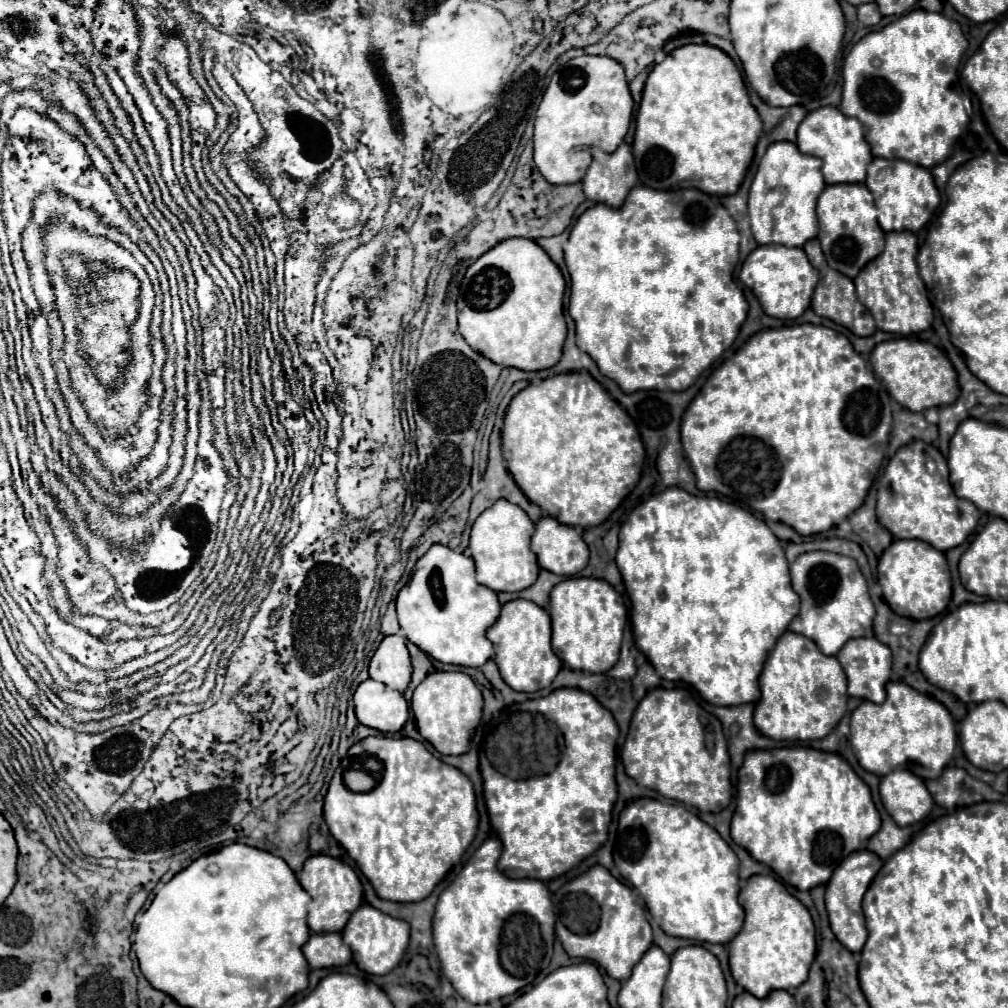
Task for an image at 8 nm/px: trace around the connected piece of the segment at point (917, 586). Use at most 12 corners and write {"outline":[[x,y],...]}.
{"outline":[[894,540],[878,562],[892,612],[938,616],[952,596],[944,552]]}

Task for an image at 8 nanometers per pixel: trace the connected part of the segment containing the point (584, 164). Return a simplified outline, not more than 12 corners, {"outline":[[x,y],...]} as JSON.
{"outline":[[580,56],[556,72],[534,120],[534,164],[584,178],[590,146],[630,128],[624,68]]}

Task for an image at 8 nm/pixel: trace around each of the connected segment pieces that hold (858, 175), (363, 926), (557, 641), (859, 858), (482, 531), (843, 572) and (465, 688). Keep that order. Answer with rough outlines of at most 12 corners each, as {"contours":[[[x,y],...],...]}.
{"contours":[[[834,106],[810,112],[796,146],[826,184],[860,184],[872,162],[864,128]],[[362,904],[342,930],[356,966],[384,976],[410,926]],[[596,578],[550,593],[552,650],[604,674],[620,654],[624,598]],[[850,854],[826,886],[838,942],[860,952],[868,938],[860,904],[882,862]],[[498,500],[472,526],[478,584],[530,588],[534,522]],[[806,552],[790,564],[802,600],[790,630],[836,656],[872,630],[856,560]],[[432,672],[412,696],[416,728],[464,754],[482,720],[468,674]]]}

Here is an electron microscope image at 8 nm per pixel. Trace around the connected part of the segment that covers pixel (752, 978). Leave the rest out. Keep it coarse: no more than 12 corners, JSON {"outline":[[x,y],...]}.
{"outline":[[756,874],[730,972],[756,998],[794,990],[816,954],[806,906]]}

